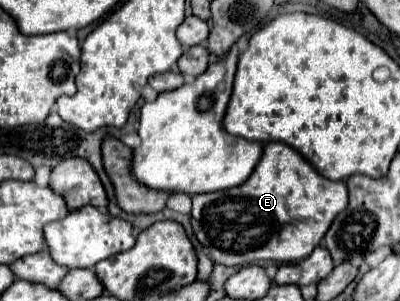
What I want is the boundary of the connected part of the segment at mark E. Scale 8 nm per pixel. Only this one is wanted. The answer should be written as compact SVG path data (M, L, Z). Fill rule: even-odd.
M267 143L263 147L263 157L257 163L251 177L229 191L215 191L193 195L193 229L207 251L207 255L221 265L239 267L255 261L283 261L297 263L311 255L327 233L331 221L347 207L347 185L343 181L331 181L317 175L317 171L285 143Z

